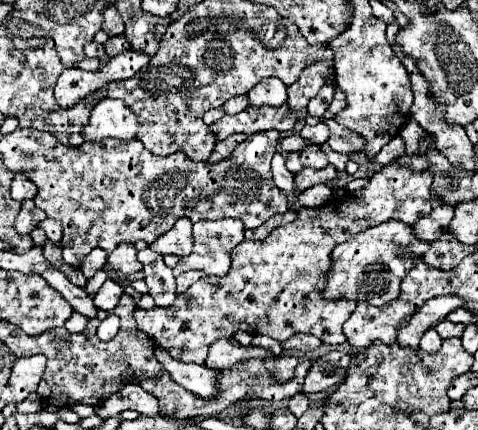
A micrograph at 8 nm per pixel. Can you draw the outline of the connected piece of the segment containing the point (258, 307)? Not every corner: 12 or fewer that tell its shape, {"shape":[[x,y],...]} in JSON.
{"shape":[[397,160],[233,250],[167,308],[135,310],[175,360],[243,330],[345,344],[357,302],[325,300],[331,250],[433,210]]}

